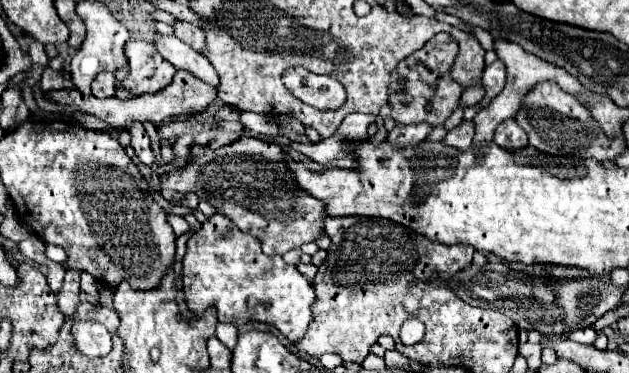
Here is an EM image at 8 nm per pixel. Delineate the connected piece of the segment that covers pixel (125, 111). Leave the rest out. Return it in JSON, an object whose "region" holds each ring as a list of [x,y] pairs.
{"region":[[[178,70],[172,84],[168,88],[164,88],[162,92],[158,94],[146,94],[146,96],[138,96],[138,98],[130,98],[130,100],[120,100],[116,96],[112,98],[96,98],[96,96],[82,96],[76,88],[72,90],[58,90],[52,94],[52,98],[60,104],[70,104],[70,106],[76,106],[80,108],[82,112],[86,114],[94,114],[96,118],[104,120],[106,124],[114,126],[114,128],[126,128],[134,122],[152,122],[154,126],[160,126],[160,124],[166,124],[178,116],[196,116],[196,114],[202,114],[214,100],[216,100],[216,88],[210,88],[208,82],[184,72],[184,70]]]}

